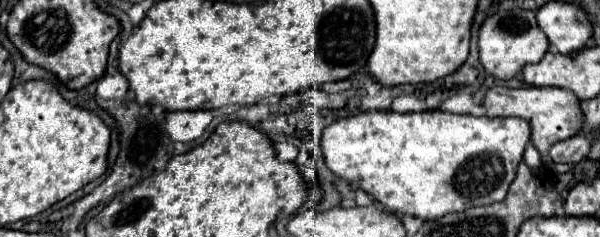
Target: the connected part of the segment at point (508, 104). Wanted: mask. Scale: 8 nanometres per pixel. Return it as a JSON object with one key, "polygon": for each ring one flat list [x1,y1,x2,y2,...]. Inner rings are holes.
{"polygon":[[494,86,488,90,484,98,484,106,488,108,486,116,518,116,528,120,532,128,532,144,540,150,542,163,551,168,553,161,550,161,548,150,552,144,572,138,580,132,580,100,576,94,568,92,568,88,504,88,504,86]]}

